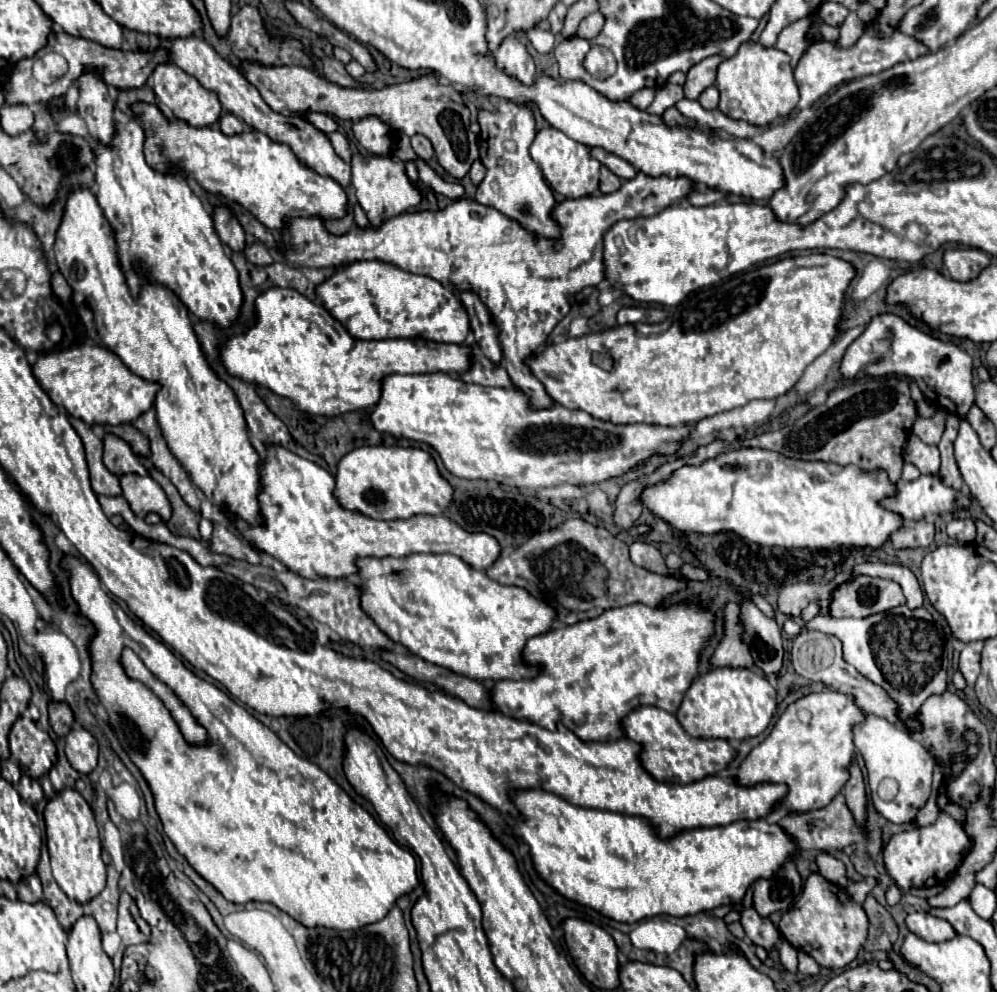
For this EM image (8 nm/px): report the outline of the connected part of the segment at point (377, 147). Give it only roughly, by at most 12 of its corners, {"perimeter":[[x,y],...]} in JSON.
{"perimeter":[[379,118],[353,122],[353,134],[371,154],[391,154],[395,132]]}

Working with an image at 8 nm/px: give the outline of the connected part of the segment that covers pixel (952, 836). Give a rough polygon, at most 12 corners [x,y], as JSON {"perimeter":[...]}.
{"perimeter":[[943,814],[883,850],[903,890],[945,884],[973,840]]}

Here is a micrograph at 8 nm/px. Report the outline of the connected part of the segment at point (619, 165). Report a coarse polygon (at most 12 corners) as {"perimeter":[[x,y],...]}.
{"perimeter":[[589,148],[613,174],[629,180],[637,174],[627,160],[603,150]]}

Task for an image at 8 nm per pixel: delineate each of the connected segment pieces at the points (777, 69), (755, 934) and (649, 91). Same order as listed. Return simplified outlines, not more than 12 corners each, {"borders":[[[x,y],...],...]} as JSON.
{"borders":[[[743,42],[717,68],[719,110],[765,126],[799,102],[791,58]],[[755,908],[741,912],[745,934],[757,946],[771,950],[781,934]],[[643,88],[629,98],[635,108],[647,110],[655,98],[653,88]]]}

